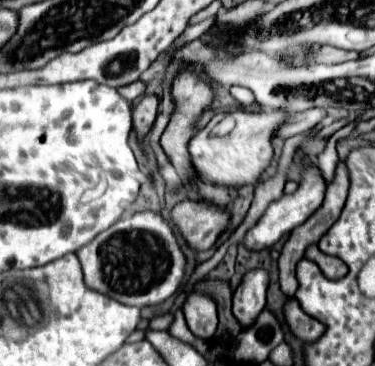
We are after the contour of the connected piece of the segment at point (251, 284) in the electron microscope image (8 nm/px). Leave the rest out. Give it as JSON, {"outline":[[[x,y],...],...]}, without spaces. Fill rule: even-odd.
{"outline":[[[265,268],[249,270],[233,294],[233,314],[245,326],[261,308],[265,308],[265,294],[269,286],[269,272]]]}

